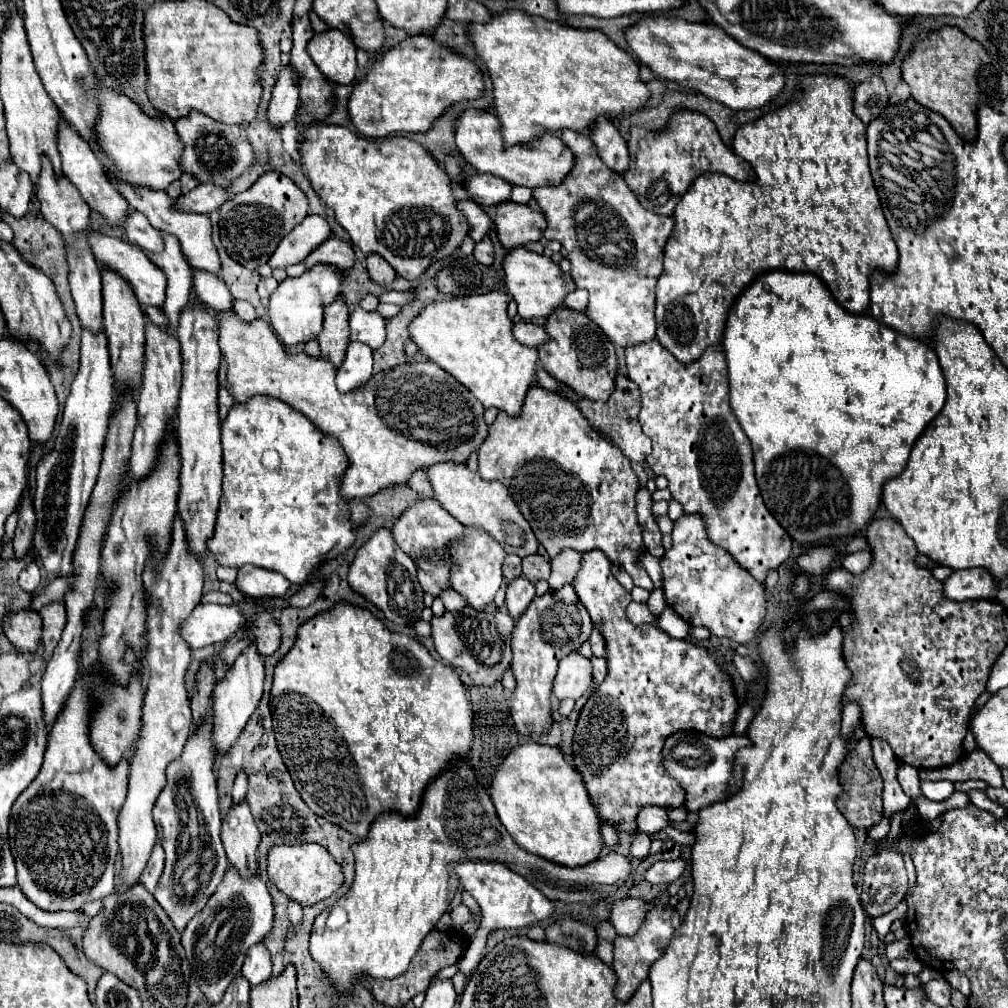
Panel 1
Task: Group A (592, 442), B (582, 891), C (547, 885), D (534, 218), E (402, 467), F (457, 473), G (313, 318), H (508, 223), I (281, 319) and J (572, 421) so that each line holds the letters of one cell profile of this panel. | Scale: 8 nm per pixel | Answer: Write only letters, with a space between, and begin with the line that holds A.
A J
B C
D H
E
F
G I

